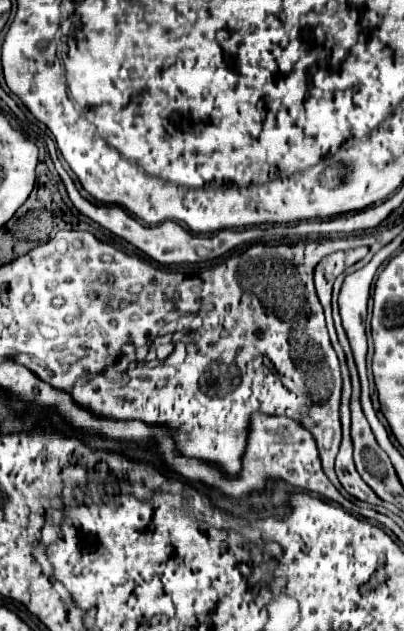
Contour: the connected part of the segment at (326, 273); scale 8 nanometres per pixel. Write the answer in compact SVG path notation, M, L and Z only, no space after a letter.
M357 247L357 249L349 249L349 251L335 251L327 257L323 257L319 261L319 265L315 267L315 287L317 287L317 295L321 299L321 305L325 307L325 317L331 321L331 287L333 281L339 273L343 273L349 265L355 265L357 261L361 261L367 255L367 247Z

